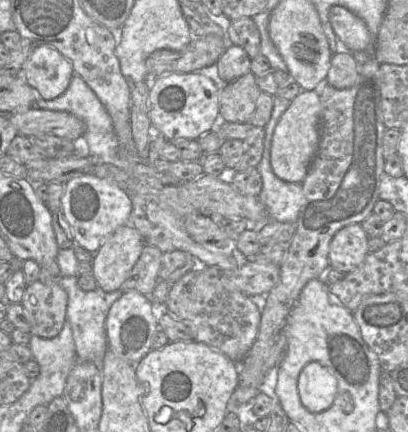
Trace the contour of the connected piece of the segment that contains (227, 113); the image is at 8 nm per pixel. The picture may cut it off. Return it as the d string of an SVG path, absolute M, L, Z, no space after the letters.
M251 71L229 82L220 91L220 116L226 122L249 122L261 92Z

